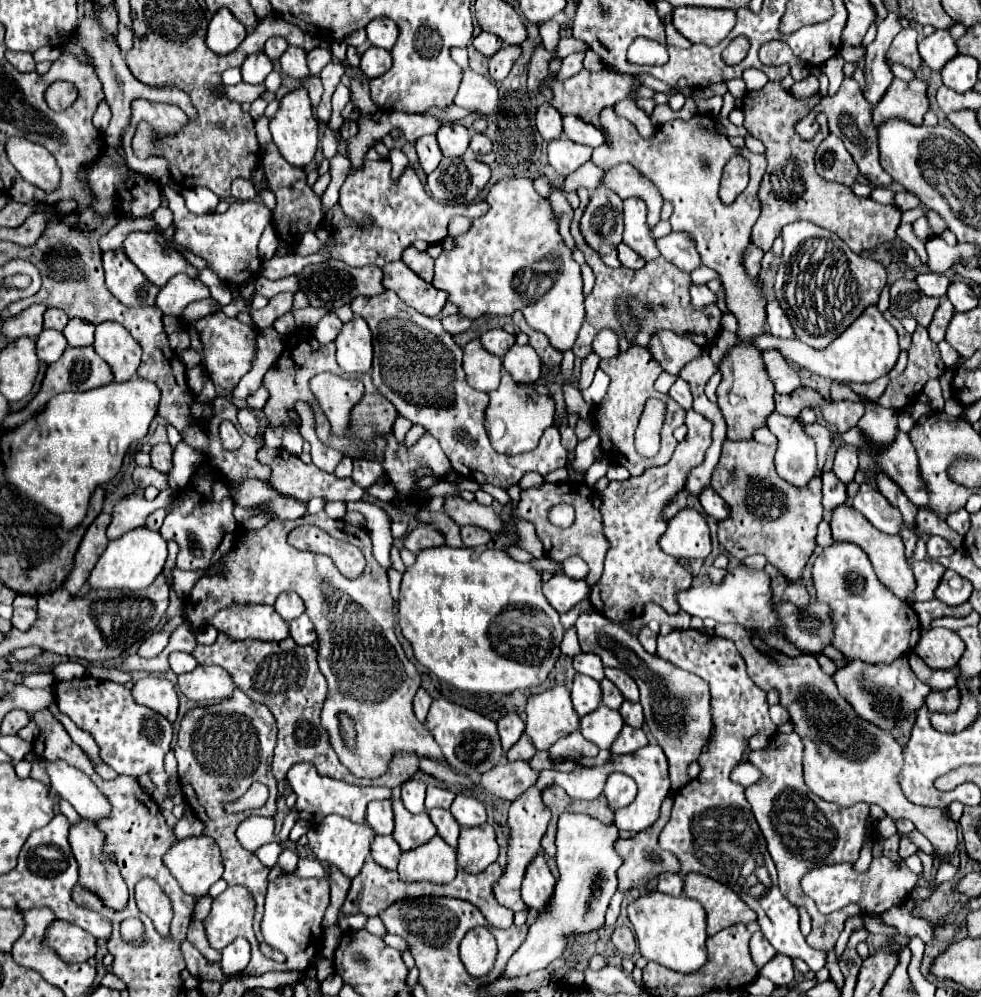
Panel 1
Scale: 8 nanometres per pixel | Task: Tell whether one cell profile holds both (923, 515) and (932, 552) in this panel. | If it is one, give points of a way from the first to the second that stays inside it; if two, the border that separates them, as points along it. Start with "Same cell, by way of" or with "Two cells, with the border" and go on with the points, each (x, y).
Two cells, with the border (929, 537), (940, 536), (941, 538), (948, 540), (955, 547), (956, 551)

